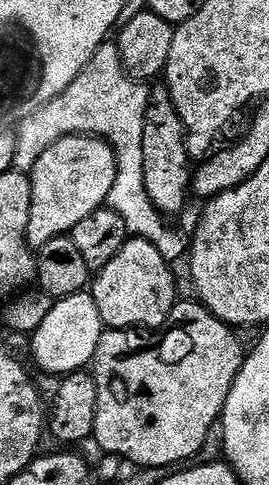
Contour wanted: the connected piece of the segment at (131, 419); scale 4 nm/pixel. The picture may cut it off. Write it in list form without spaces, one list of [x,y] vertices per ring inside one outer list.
[[[177,300],[166,323],[151,335],[135,329],[108,329],[100,334],[94,358],[98,411],[92,437],[105,449],[105,454],[133,461],[140,469],[191,462],[191,457],[207,443],[212,428],[215,425],[217,428],[230,387],[234,387],[234,379],[244,365],[246,349],[236,338],[237,330],[218,320],[199,300],[191,300]]]

